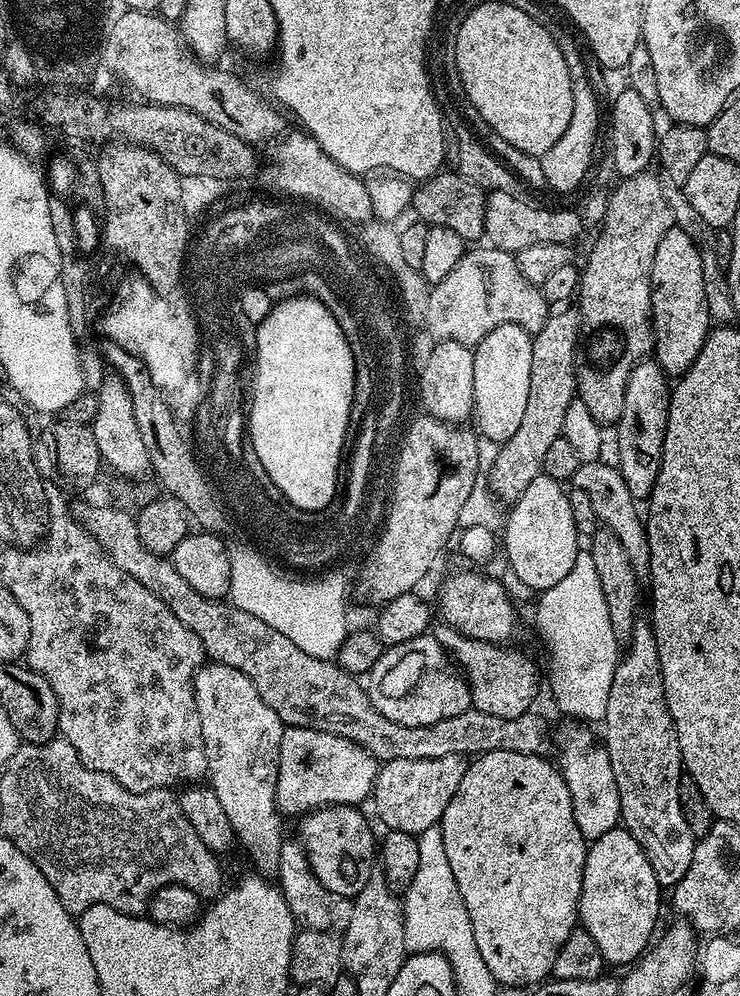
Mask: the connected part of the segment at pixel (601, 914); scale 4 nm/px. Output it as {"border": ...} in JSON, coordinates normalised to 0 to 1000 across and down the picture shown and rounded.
{"border":[[[842,829],[827,831],[795,847],[781,913],[782,927],[808,946],[823,969],[853,969],[882,947],[881,935],[892,920],[895,893],[870,850]]]}

